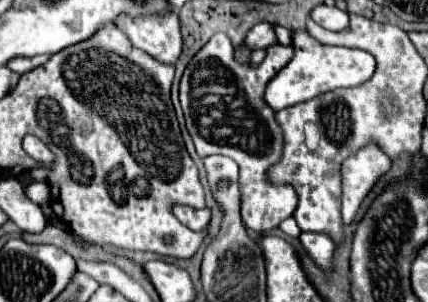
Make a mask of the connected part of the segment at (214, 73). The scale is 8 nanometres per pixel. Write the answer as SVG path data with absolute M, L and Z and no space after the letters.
M214 34L190 60L180 80L180 104L198 156L222 154L240 166L242 220L258 234L278 228L282 220L294 214L298 204L294 186L272 184L268 180L268 168L282 160L282 128L276 122L276 112L266 106L262 90L266 90L266 82L270 82L286 62L290 62L290 48L274 44L268 46L268 54L258 66L250 62L242 64L234 56L230 38L226 34Z

